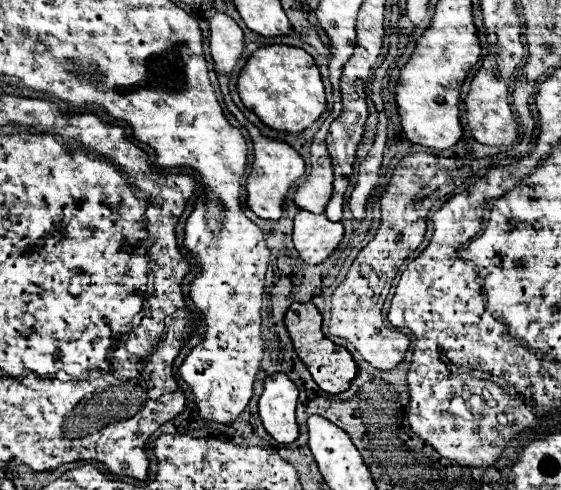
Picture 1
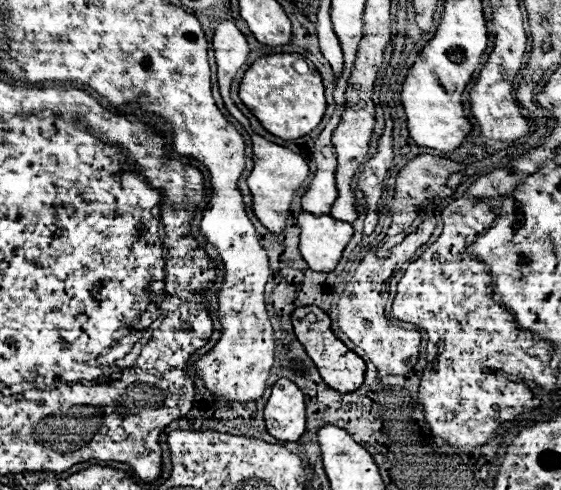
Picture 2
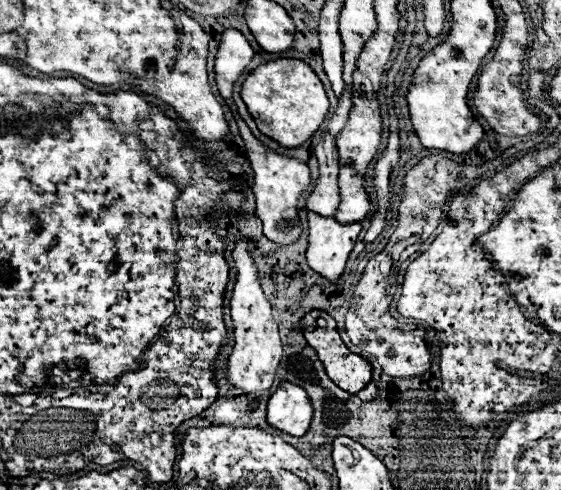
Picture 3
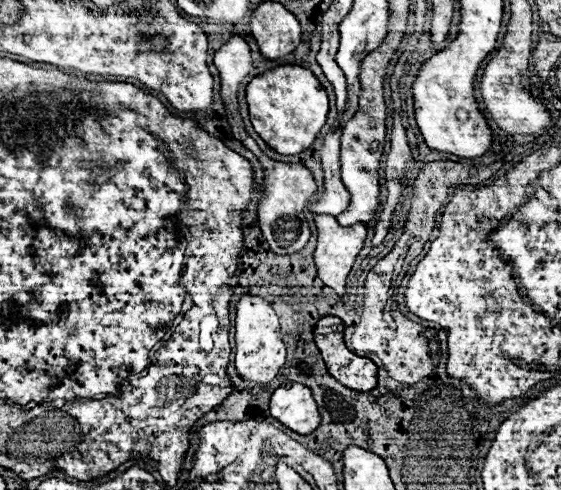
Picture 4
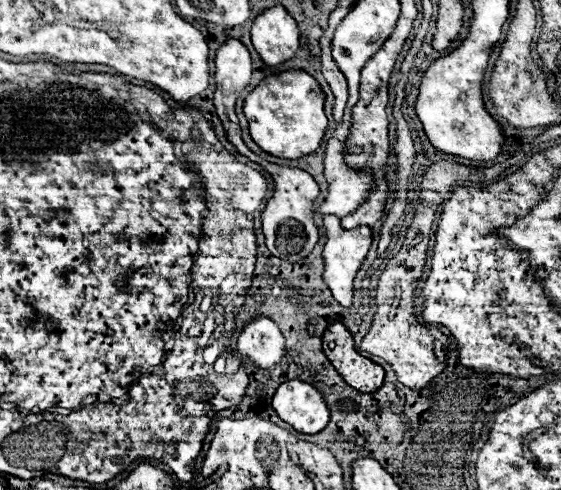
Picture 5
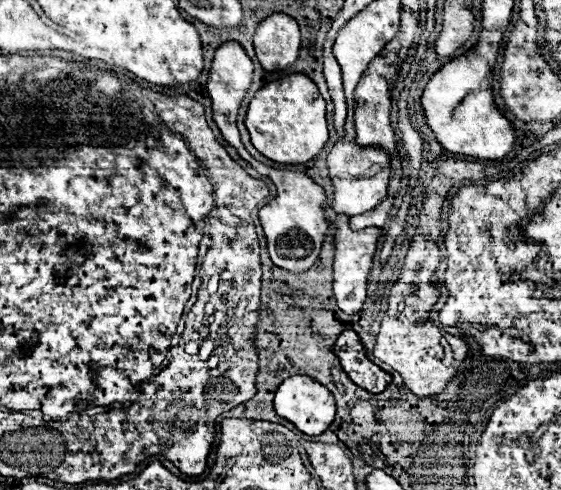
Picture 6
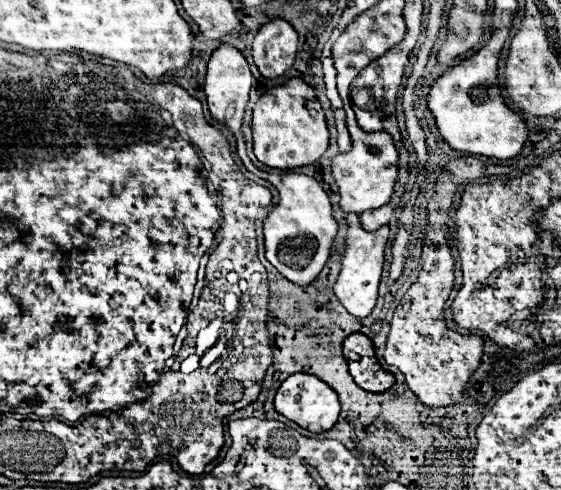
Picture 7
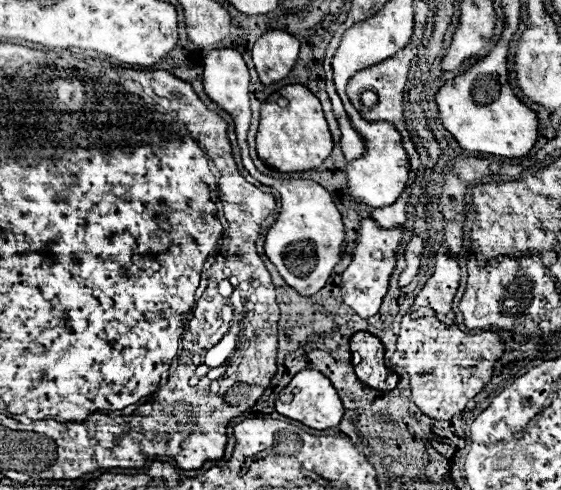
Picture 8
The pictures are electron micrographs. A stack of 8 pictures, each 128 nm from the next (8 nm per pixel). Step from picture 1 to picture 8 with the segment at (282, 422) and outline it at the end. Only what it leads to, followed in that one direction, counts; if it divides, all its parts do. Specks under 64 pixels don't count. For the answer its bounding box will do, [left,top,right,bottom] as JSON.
[276,370,344,430]

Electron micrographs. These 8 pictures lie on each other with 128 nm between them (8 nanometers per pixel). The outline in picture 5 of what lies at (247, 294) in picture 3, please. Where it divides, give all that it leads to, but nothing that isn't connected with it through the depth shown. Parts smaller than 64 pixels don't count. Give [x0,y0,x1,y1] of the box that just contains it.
[236,316,286,370]

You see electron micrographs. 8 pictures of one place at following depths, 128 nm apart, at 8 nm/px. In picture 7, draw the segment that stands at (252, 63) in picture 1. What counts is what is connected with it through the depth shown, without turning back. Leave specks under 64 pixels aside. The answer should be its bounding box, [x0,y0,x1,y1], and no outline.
[252,78,330,168]

